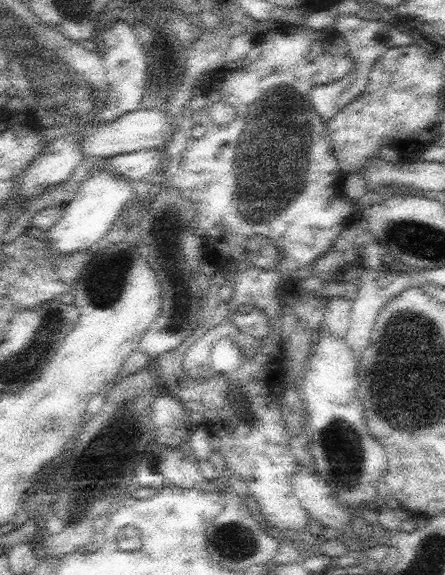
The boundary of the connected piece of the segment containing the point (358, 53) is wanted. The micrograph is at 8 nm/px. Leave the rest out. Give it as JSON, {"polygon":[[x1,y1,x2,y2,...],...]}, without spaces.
{"polygon":[[342,18,338,22,338,34,346,40,346,46,350,48,350,56,352,56,352,70,338,82,332,82,332,84,326,84,326,86,318,86,318,88,312,88,310,92,310,104,312,108,320,114,322,122,328,124,332,120,332,116,336,116,348,102,352,102,360,92,364,92,366,84,368,84,368,78,370,78,370,68,372,64,384,54,388,52,390,48,404,48,408,44,412,44,414,40,398,30,394,30,394,26,386,24,386,22,378,22,378,20,362,20,362,18]]}

